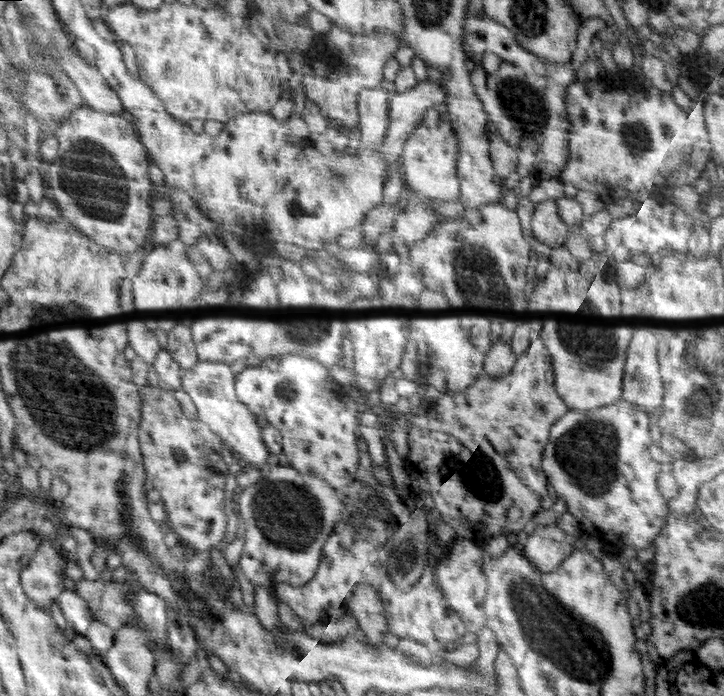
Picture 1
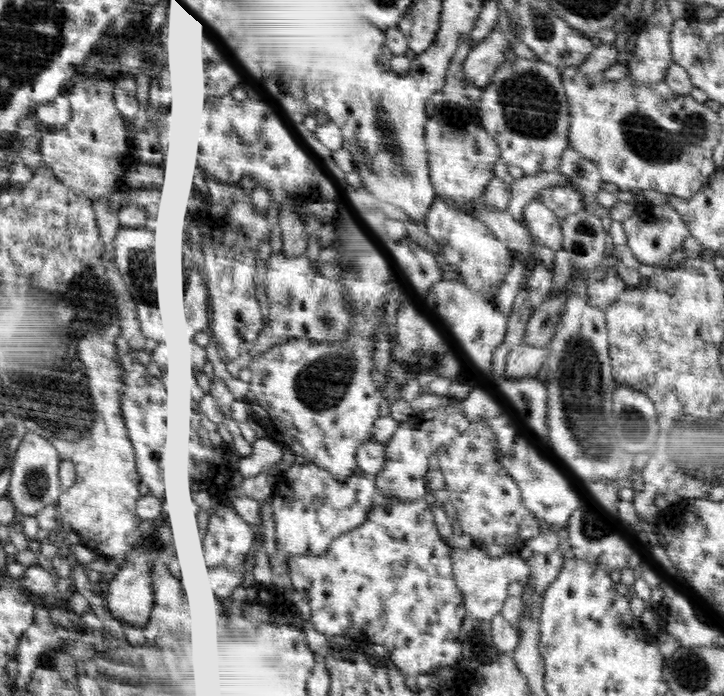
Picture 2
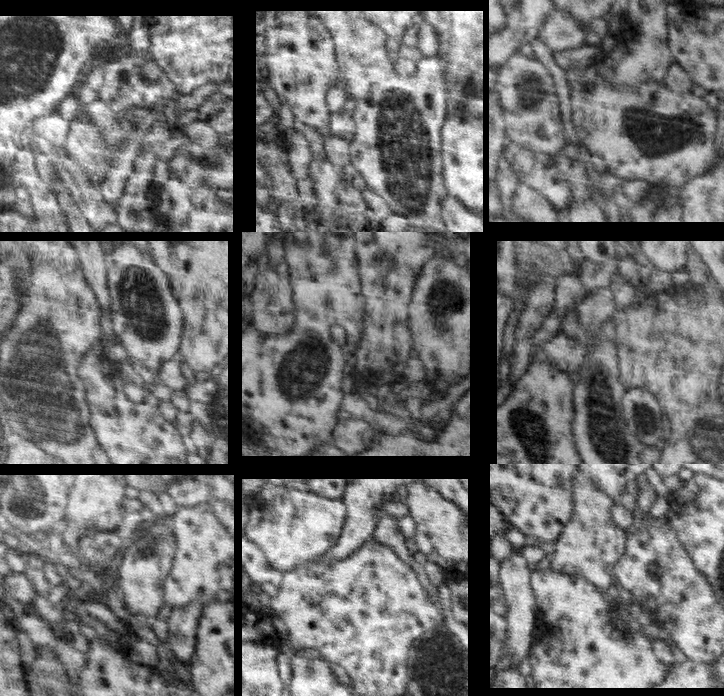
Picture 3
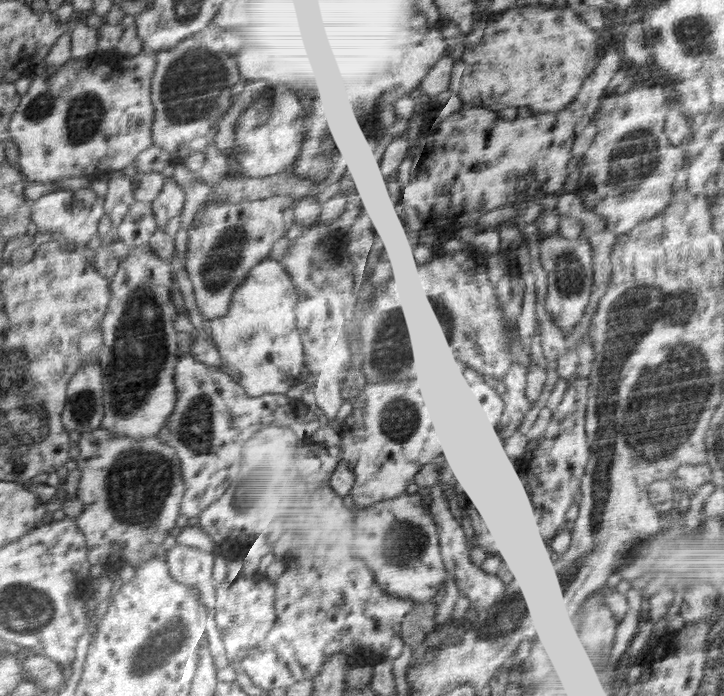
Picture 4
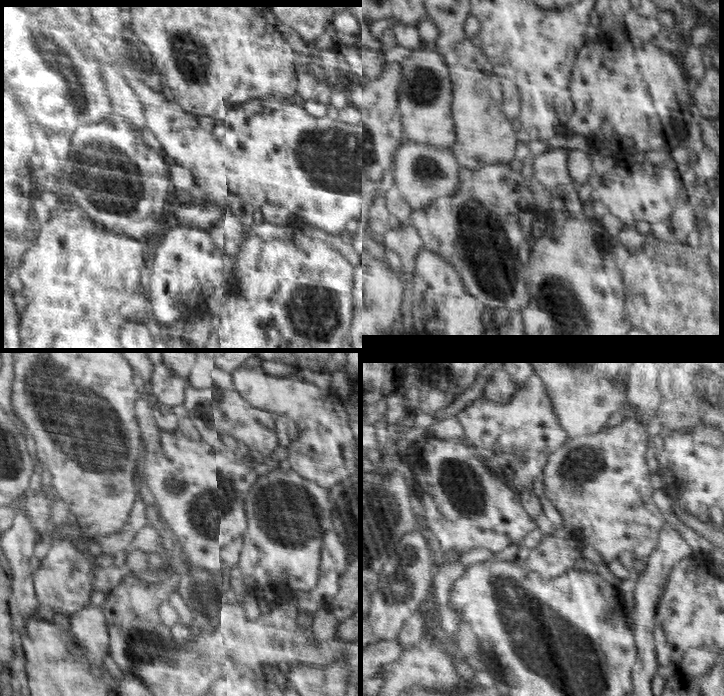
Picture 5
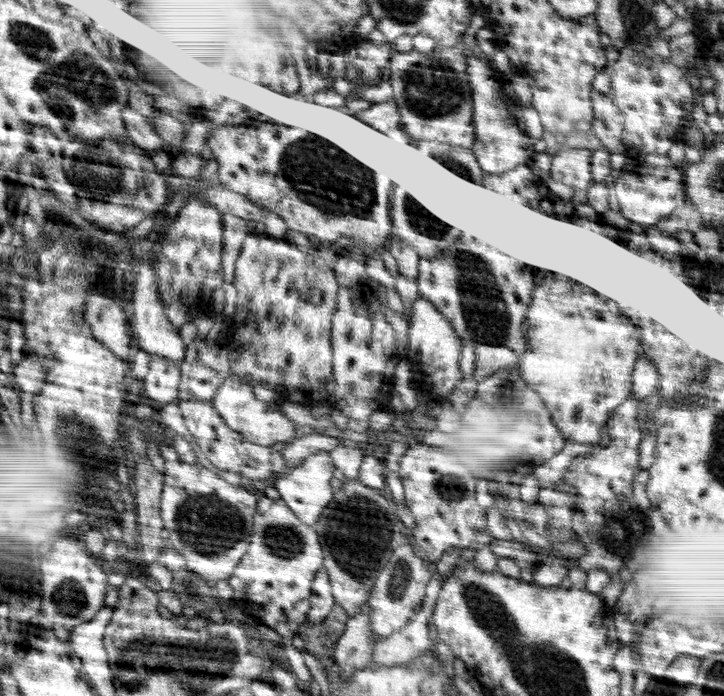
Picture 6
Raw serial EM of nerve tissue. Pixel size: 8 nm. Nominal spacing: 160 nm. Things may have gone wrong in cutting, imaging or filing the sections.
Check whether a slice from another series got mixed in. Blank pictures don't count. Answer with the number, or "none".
none

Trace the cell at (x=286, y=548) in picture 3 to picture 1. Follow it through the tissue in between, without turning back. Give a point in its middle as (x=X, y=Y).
(x=287, y=517)

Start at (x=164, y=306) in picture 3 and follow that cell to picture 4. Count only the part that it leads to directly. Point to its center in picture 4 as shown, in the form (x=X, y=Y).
(x=568, y=263)

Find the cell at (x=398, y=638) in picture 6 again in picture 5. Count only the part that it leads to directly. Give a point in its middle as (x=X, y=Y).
(x=178, y=675)

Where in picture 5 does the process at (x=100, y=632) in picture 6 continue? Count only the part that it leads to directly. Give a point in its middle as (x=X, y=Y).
(x=89, y=626)

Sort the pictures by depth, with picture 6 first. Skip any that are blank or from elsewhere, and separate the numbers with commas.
6, 5, 1, 4, 2, 3

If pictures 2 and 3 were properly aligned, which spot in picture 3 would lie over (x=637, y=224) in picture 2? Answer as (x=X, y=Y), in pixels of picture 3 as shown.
(x=639, y=208)

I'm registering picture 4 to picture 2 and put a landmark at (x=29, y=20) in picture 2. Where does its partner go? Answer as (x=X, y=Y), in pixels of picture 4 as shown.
(x=704, y=31)

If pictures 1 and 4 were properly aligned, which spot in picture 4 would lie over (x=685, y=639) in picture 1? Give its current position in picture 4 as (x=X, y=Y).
(x=43, y=644)

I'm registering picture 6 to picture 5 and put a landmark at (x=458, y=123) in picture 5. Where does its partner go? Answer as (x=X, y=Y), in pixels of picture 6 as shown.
(x=474, y=129)

